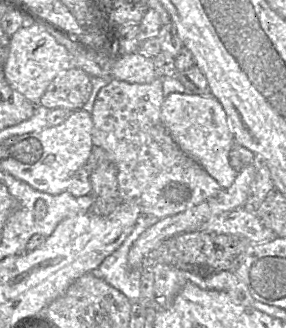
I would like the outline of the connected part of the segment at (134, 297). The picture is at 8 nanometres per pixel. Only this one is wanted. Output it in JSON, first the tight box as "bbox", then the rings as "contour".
{"bbox":[90,224,146,303],"contour":[[[136,224],[123,243],[112,254],[107,256],[97,269],[90,272],[119,290],[132,303],[138,302],[140,299],[140,282],[139,280],[133,282],[130,280],[128,254],[133,243],[144,230],[146,230],[146,226]]]}

